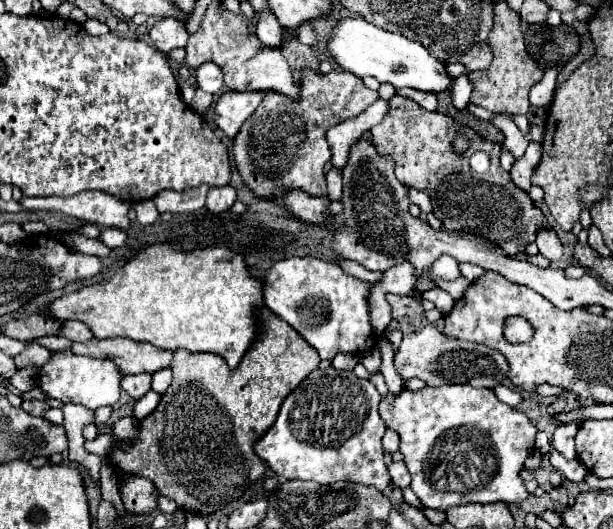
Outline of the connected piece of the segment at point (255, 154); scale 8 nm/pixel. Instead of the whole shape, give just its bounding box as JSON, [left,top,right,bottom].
[234,69,378,197]

